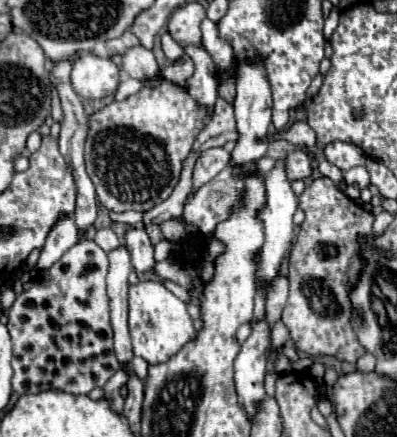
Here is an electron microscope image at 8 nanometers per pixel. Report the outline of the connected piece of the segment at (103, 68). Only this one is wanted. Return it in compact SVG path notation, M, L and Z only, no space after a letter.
M84 53L74 61L70 83L82 99L104 99L116 93L120 71L112 59Z

